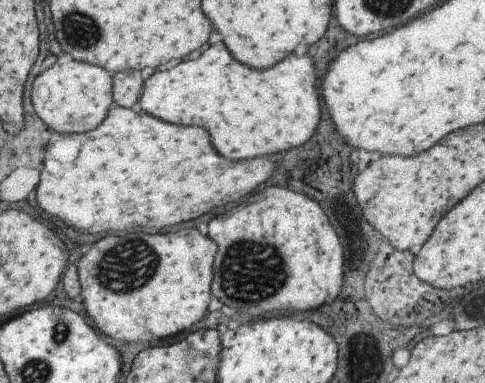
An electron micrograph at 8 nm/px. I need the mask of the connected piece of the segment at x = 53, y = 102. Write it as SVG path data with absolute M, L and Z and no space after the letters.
M59 62L45 69L32 81L30 100L35 114L52 134L84 133L93 130L113 104L112 76L97 65Z

